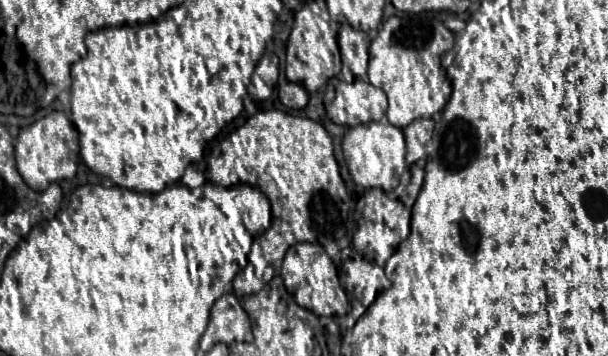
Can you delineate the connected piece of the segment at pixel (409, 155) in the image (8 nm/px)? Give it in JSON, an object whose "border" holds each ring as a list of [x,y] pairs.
{"border":[[[416,119],[404,129],[406,137],[406,161],[408,165],[416,163],[418,159],[426,157],[426,143],[430,141],[434,131],[434,121],[432,119]]]}

